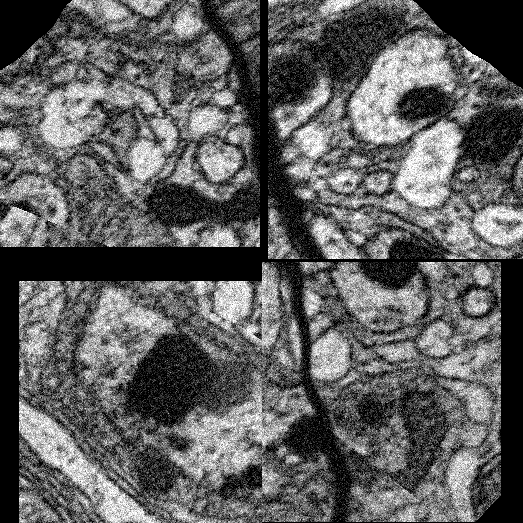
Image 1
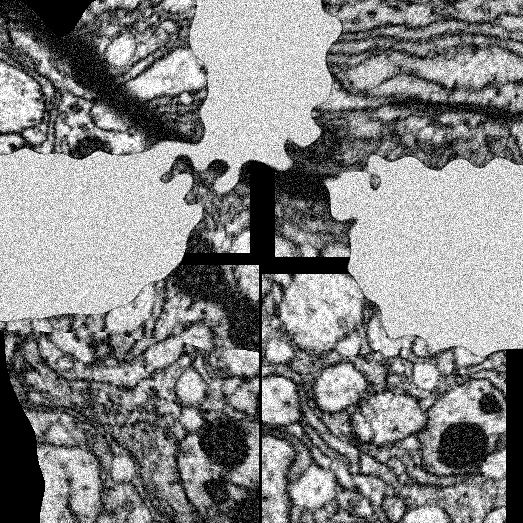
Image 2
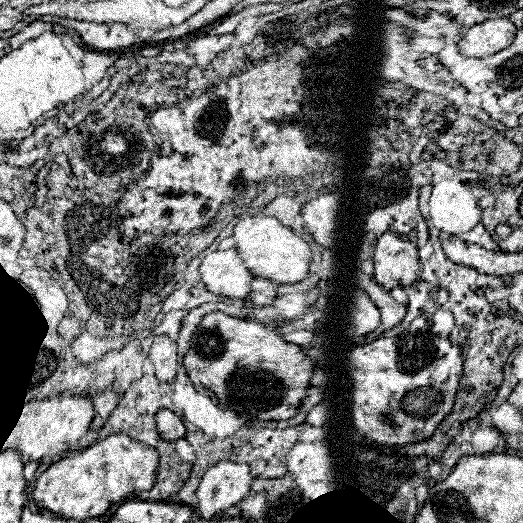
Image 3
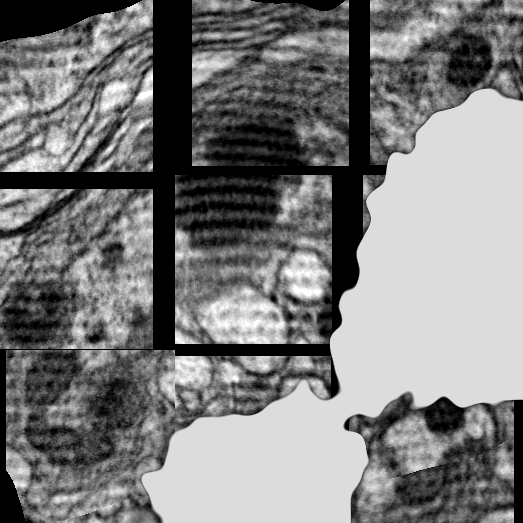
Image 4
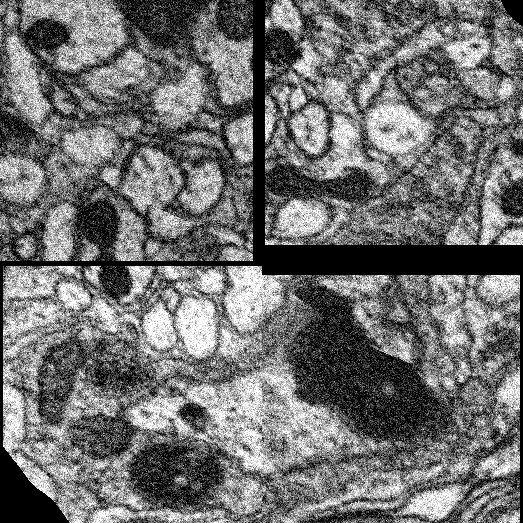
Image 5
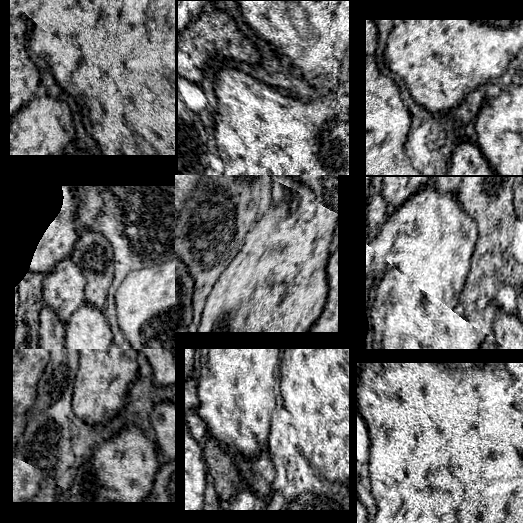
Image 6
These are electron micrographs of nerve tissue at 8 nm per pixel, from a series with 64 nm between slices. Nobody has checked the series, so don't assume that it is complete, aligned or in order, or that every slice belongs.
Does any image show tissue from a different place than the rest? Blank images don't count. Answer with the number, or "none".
6

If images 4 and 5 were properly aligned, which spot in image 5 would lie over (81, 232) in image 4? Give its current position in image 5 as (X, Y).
(282, 492)

